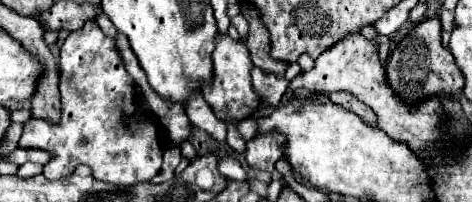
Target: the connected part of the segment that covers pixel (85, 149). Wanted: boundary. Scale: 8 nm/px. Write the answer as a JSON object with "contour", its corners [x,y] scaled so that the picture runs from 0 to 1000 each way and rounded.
{"contour":[[[186,99],[169,149],[148,158],[148,178],[136,198],[127,238],[127,475],[131,475],[127,594],[102,604],[93,584],[64,584],[51,614],[51,653],[38,703],[38,733],[81,733],[97,743],[110,772],[106,802],[97,812],[93,851],[97,881],[106,891],[136,881],[153,861],[169,812],[191,822],[195,871],[203,891],[233,911],[263,911],[263,921],[314,901],[335,861],[343,822],[343,762],[352,733],[343,693],[343,634],[335,624],[331,594],[314,594],[305,574],[284,564],[284,475],[288,475],[284,396],[263,347],[263,307],[242,198],[216,168],[216,149],[199,99]]]}

